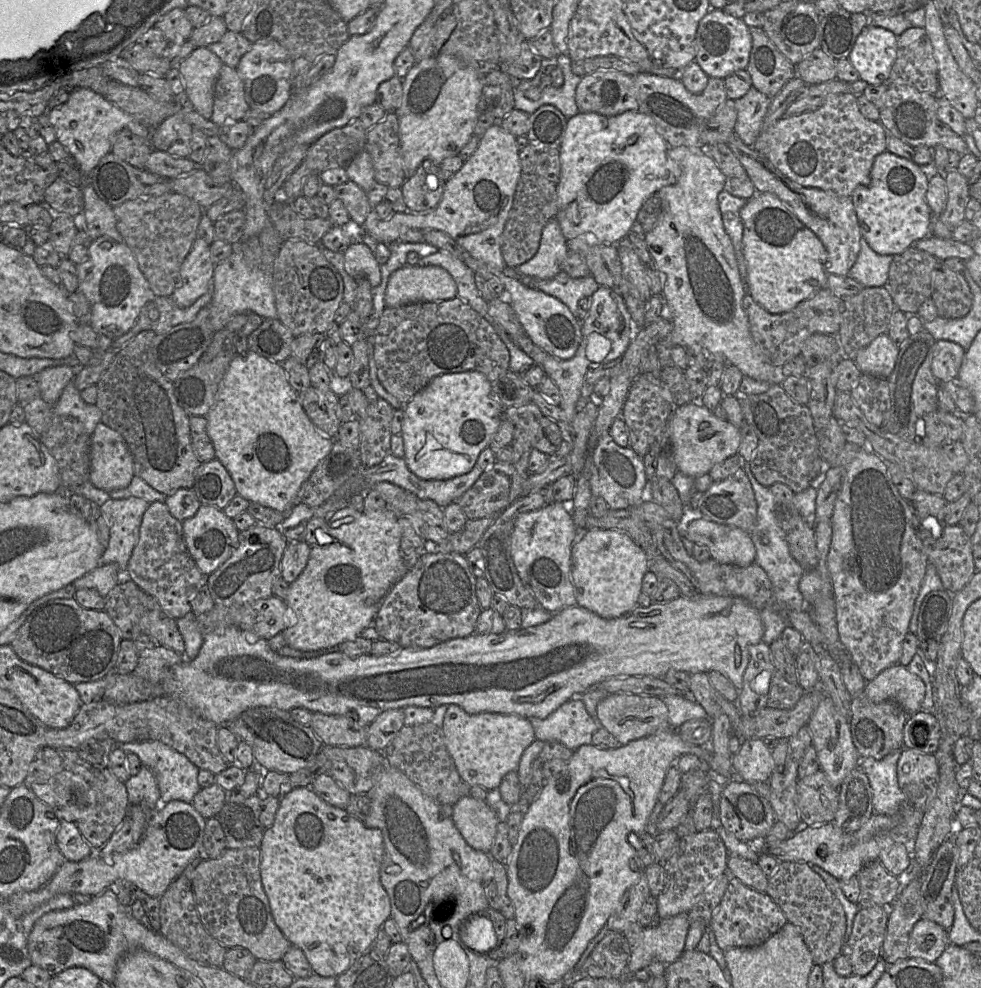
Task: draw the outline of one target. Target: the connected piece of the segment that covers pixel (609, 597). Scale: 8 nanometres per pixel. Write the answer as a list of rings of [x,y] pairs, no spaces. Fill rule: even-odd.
[[[591,529],[581,532],[572,546],[572,583],[577,605],[605,619],[620,617],[638,605],[647,570],[648,560],[644,550],[619,530]]]

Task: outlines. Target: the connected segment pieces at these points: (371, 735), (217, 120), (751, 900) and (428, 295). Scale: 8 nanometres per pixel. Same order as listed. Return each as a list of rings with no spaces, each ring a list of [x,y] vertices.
[[[390,709],[382,712],[369,725],[366,747],[384,752],[404,726],[404,709]]]
[[[222,65],[215,83],[211,121],[218,127],[243,119],[249,109],[244,84],[236,68]]]
[[[731,876],[722,900],[712,914],[709,927],[715,934],[718,946],[725,951],[736,947],[758,946],[787,922],[782,910],[767,893],[759,892]]]
[[[406,264],[390,275],[385,292],[385,305],[399,307],[455,297],[457,284],[446,269],[436,265]]]

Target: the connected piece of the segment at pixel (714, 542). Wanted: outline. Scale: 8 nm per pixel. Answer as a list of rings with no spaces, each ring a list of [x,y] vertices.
[[[695,518],[689,523],[685,537],[705,545],[711,558],[720,563],[745,567],[755,562],[756,547],[750,533],[735,526]]]

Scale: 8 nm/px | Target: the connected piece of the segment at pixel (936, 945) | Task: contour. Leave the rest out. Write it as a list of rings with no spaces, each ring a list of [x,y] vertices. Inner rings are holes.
[[[921,919],[911,932],[908,958],[936,962],[949,944],[947,930],[931,920]]]

